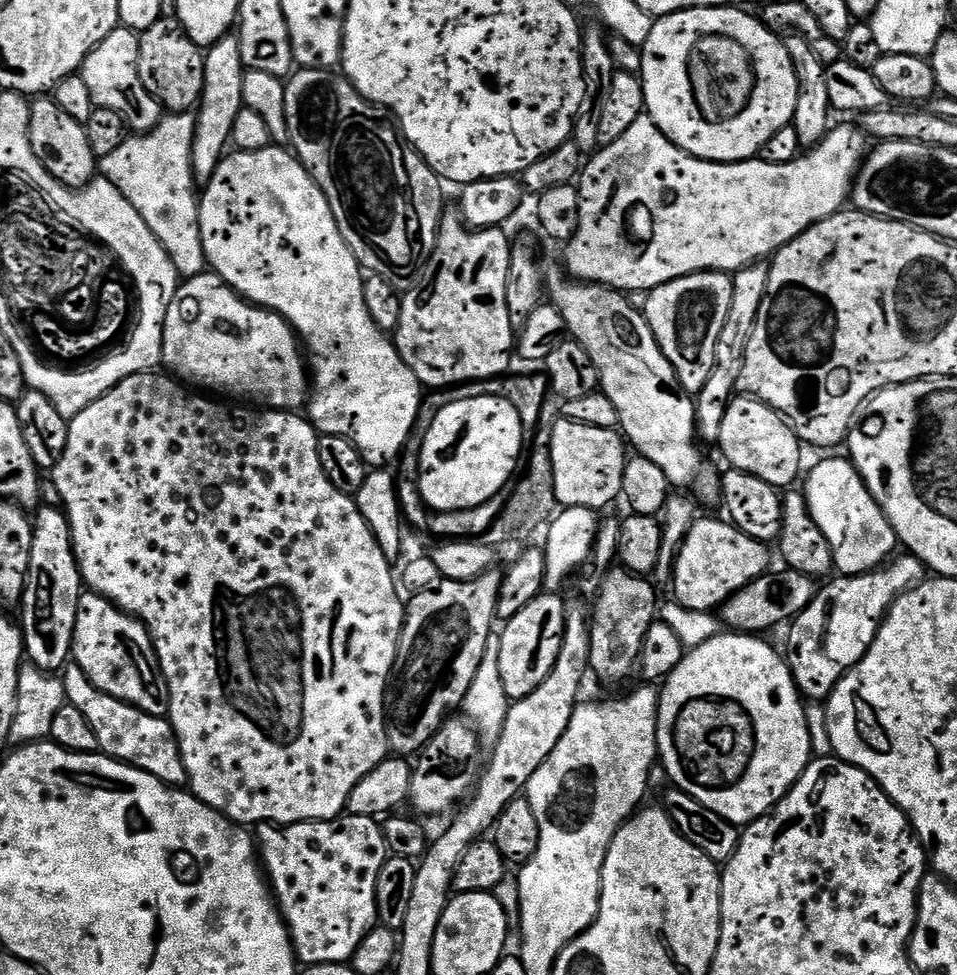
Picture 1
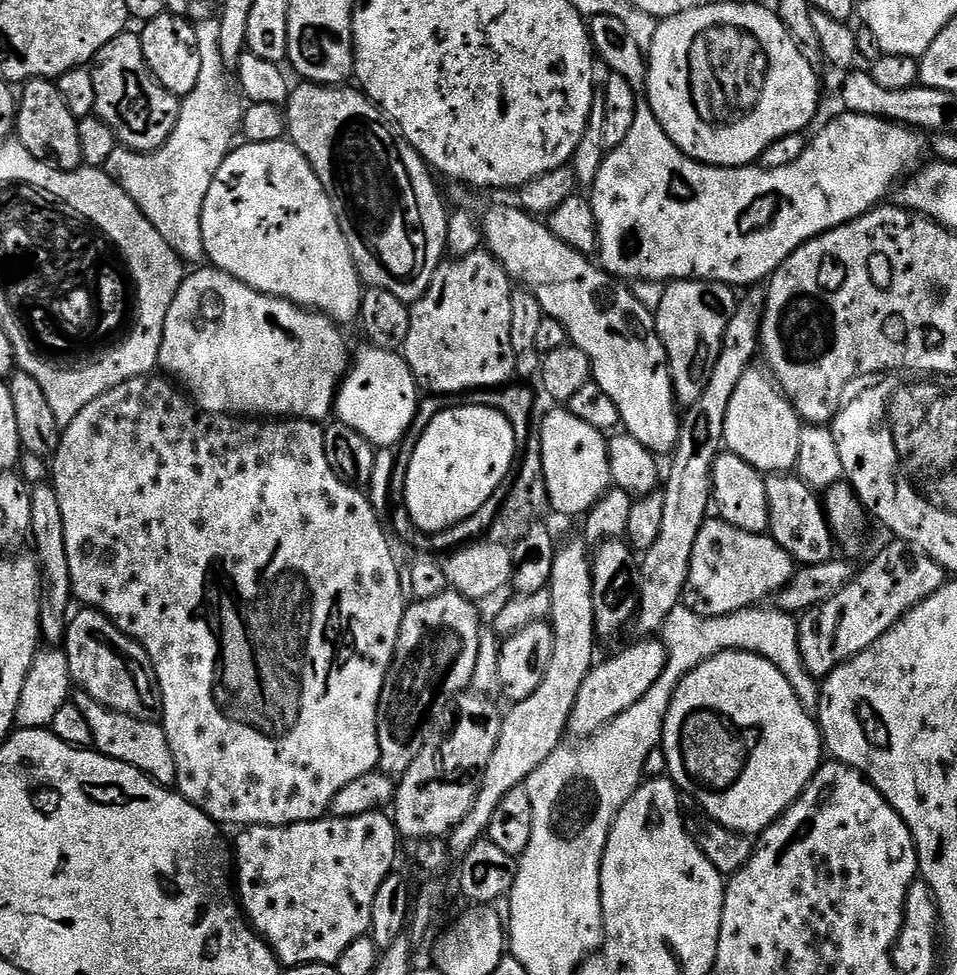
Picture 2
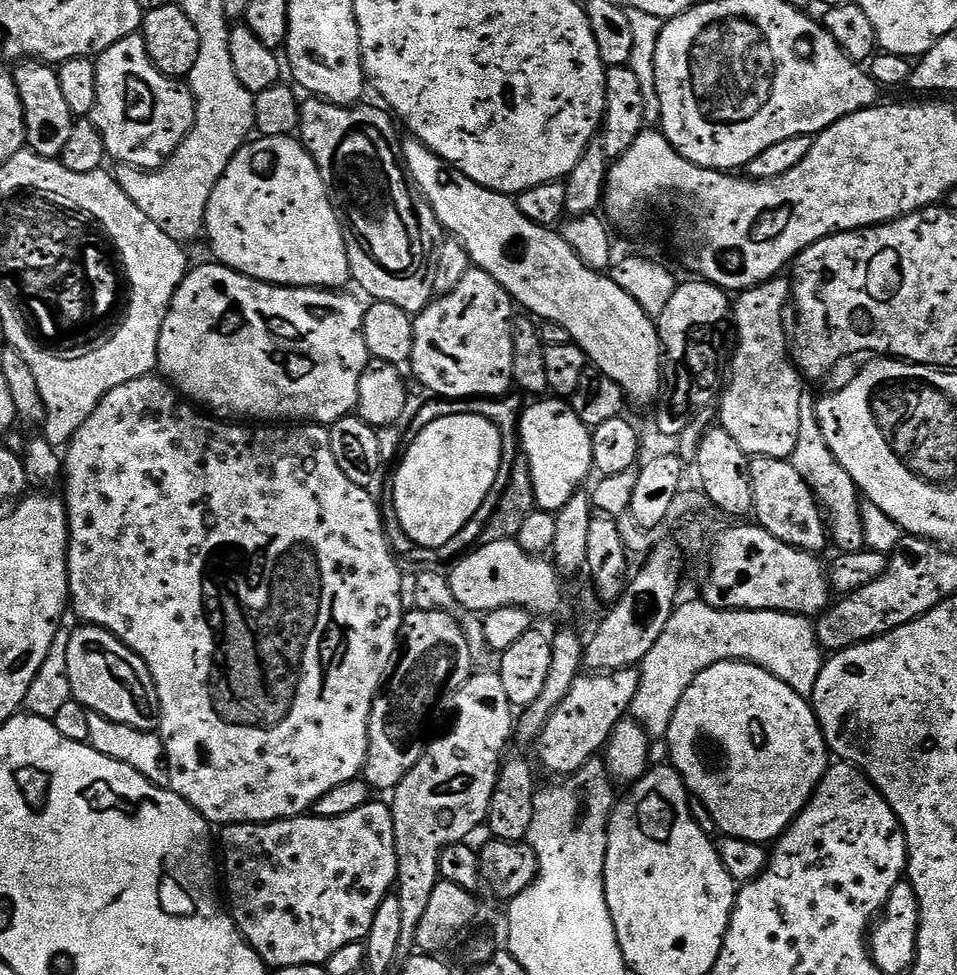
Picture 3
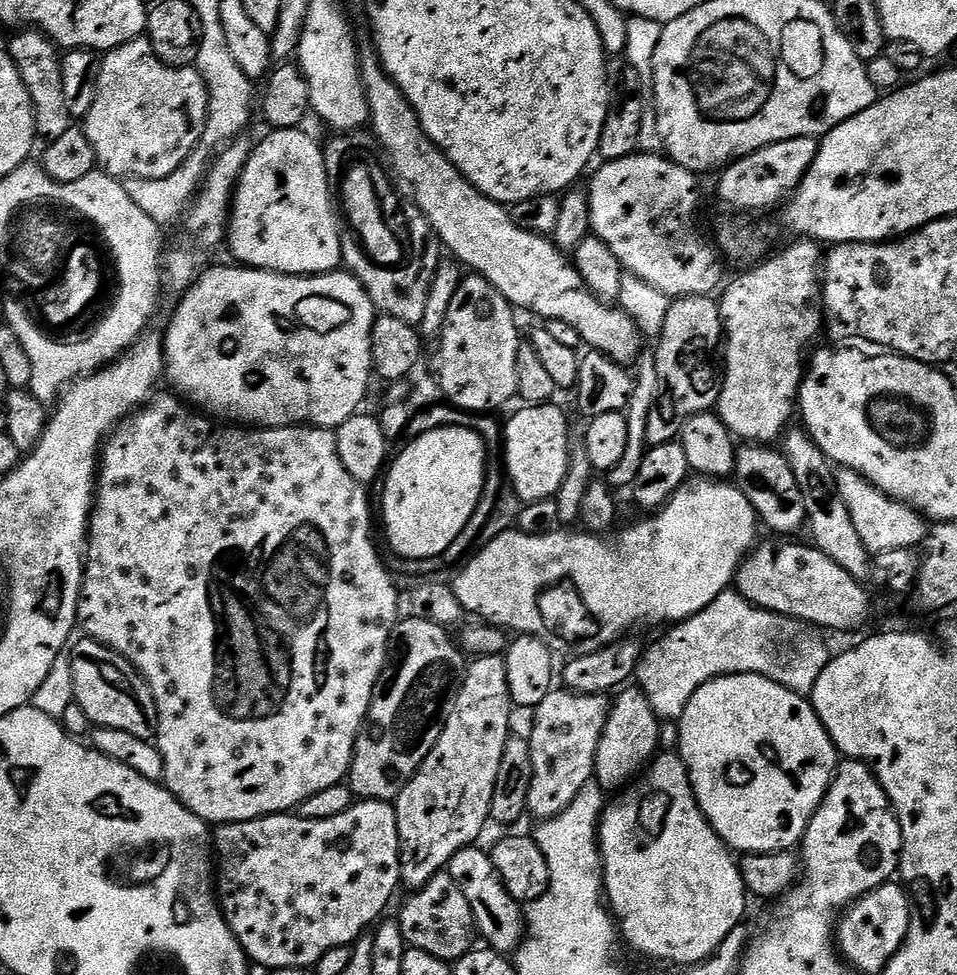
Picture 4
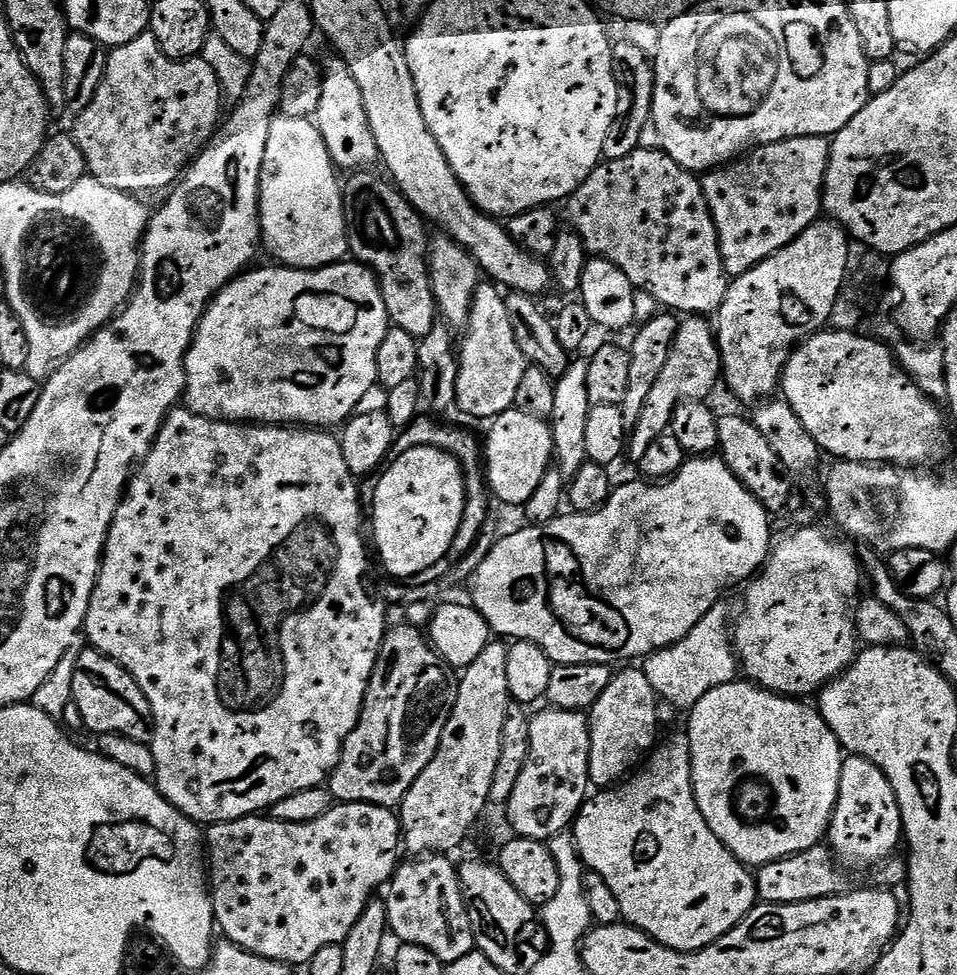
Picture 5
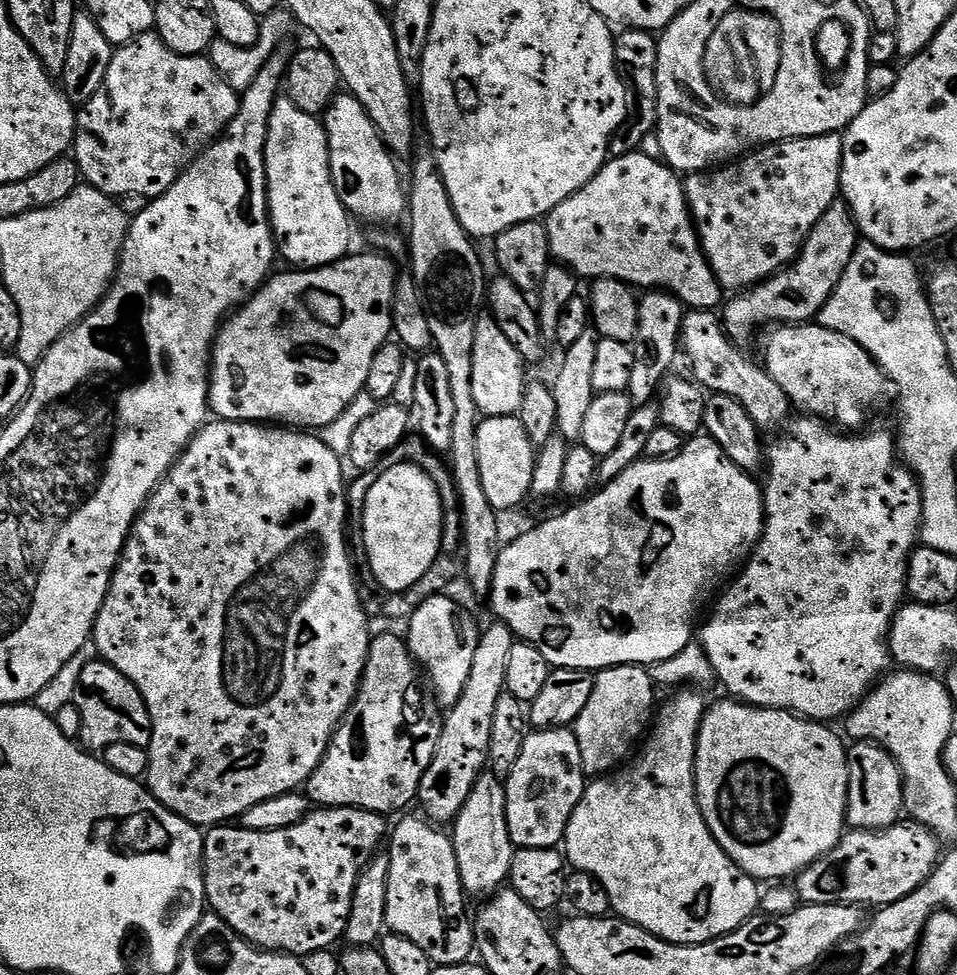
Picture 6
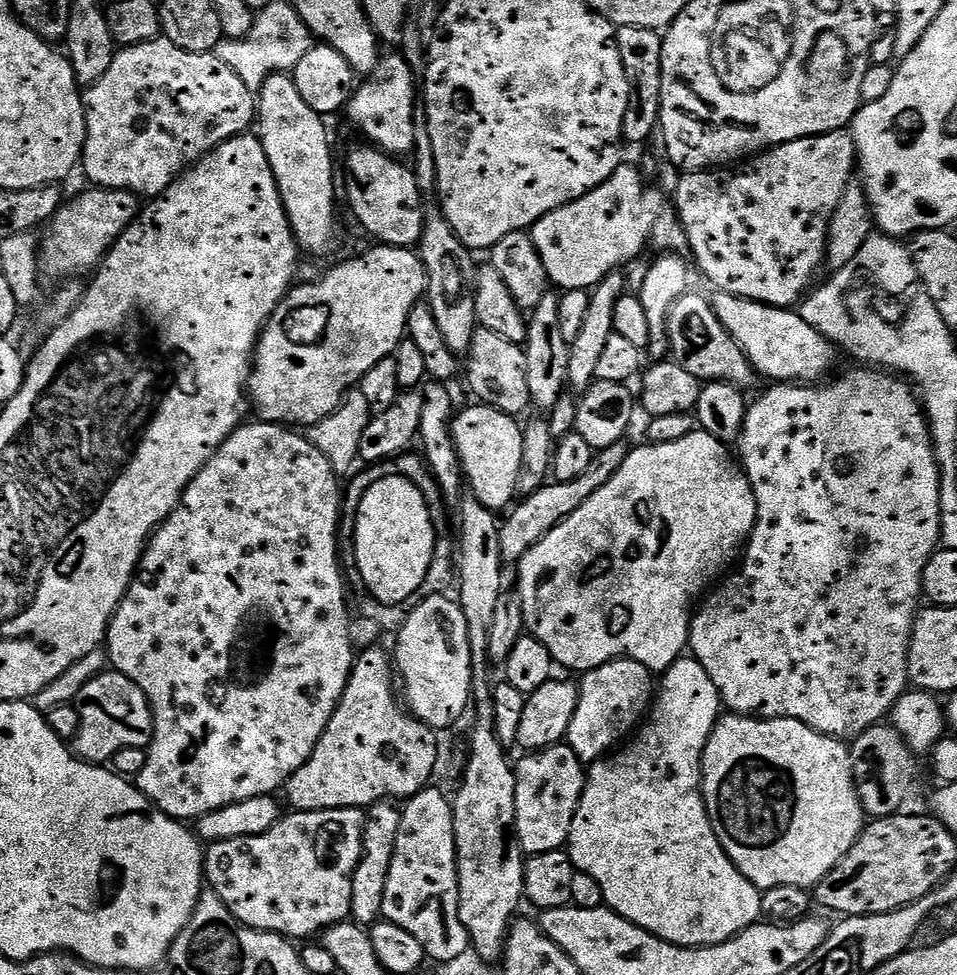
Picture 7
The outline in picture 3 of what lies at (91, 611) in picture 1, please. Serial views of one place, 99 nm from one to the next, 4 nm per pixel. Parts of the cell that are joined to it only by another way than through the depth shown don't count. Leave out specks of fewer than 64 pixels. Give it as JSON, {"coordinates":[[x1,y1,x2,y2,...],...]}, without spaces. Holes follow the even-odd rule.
{"coordinates":[[95,626,75,629,66,650,66,668,70,674,72,699,89,712,97,712,143,732,159,729,160,699,148,664,112,632]]}

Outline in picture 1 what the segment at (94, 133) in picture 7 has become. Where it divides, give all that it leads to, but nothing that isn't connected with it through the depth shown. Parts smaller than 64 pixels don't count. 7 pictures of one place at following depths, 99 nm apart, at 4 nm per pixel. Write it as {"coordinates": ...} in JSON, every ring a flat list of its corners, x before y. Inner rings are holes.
{"coordinates":[[117,26,84,60,79,75,90,90,93,105,106,110,114,110,114,114,122,114,125,124,133,133,143,134,158,126,162,109,160,104,142,86,142,78,138,74,138,50,140,38,129,28]]}

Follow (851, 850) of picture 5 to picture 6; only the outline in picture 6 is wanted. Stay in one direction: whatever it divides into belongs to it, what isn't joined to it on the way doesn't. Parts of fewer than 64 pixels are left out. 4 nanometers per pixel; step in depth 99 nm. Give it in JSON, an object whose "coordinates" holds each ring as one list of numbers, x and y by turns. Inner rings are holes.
{"coordinates":[[853,743,848,748,847,827,852,830,889,828,901,819,904,811,904,775,892,755,881,744]]}

